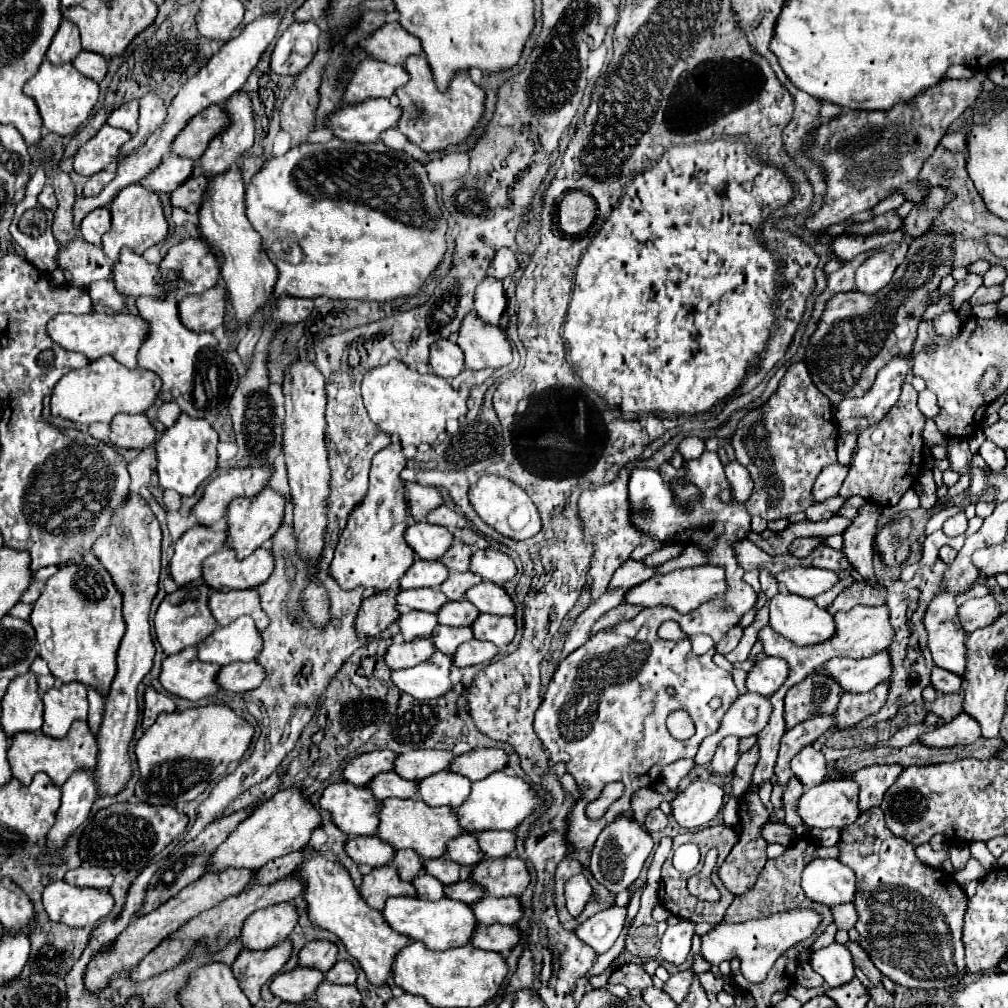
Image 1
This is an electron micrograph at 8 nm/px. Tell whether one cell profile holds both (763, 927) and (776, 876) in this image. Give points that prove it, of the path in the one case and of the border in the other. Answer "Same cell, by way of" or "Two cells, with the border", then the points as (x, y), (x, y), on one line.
Two cells, with the border (724, 922), (741, 924), (741, 922), (747, 922), (747, 920), (766, 918), (768, 915), (795, 909), (796, 907), (810, 907)

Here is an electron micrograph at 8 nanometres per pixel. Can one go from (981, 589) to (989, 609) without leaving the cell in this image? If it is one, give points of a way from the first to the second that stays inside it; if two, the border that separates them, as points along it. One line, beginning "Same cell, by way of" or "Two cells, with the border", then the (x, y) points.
Two cells, with the border (958, 607), (961, 607), (967, 600), (970, 600), (971, 598), (983, 598), (983, 596), (988, 596), (990, 594)

